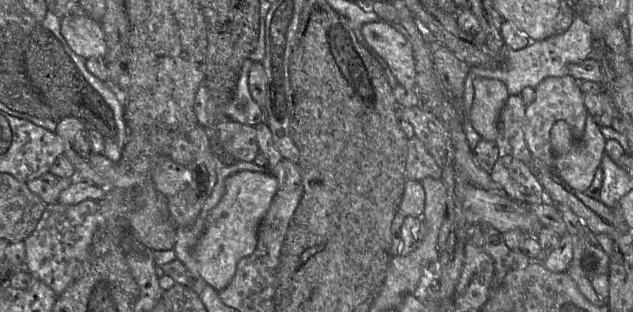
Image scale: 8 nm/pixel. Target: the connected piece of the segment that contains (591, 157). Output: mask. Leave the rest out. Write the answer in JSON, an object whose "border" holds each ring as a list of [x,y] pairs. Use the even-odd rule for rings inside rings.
{"border":[[[588,114],[585,131],[580,141],[575,141],[570,126],[565,121],[557,121],[554,123],[550,131],[550,141],[554,155],[553,169],[556,173],[572,188],[581,192],[587,190],[594,179],[596,170],[601,165],[607,141],[593,117]]]}

